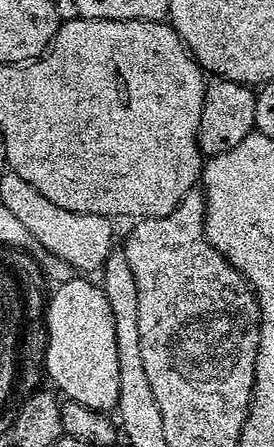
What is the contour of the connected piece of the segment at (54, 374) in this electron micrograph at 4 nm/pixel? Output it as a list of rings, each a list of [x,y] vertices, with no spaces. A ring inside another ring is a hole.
[[[74,277],[59,284],[51,292],[46,303],[48,324],[48,348],[44,358],[47,378],[56,382],[55,390],[65,400],[81,403],[95,411],[111,412],[118,401],[118,345],[114,341],[114,313],[110,313],[110,301],[106,301],[103,286],[91,283],[91,278]]]

